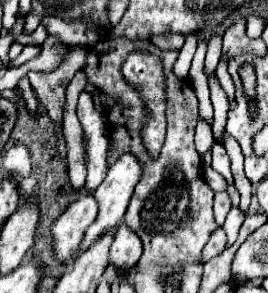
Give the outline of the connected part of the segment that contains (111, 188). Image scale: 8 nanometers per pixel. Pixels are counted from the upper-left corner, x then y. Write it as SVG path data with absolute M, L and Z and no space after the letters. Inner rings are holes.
M130 152L122 154L108 168L104 182L94 190L96 200L100 202L100 214L98 214L96 222L88 228L88 234L86 234L78 254L82 250L86 250L92 242L96 242L104 230L122 222L126 208L128 208L128 202L132 198L132 192L140 180L140 174L142 174L142 164Z

